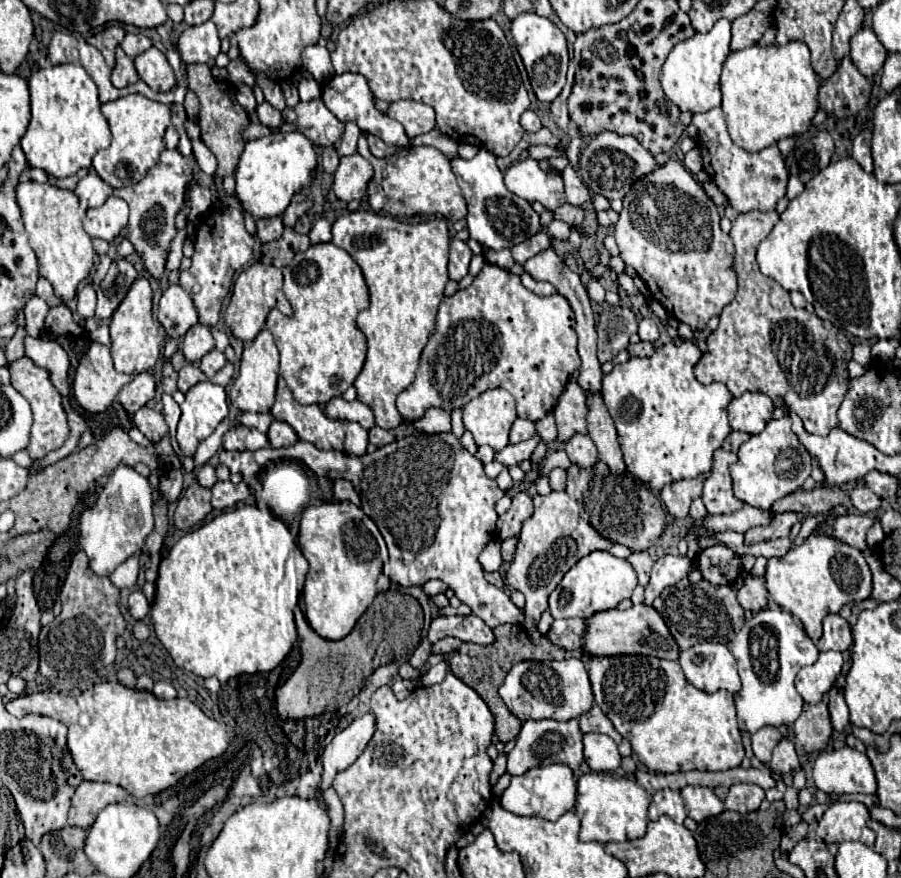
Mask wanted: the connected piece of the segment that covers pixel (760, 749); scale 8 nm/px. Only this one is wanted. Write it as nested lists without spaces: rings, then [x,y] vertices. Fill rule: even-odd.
[[[763,727],[763,729],[759,729],[759,731],[751,737],[755,757],[757,757],[761,763],[769,763],[769,761],[771,761],[773,747],[775,747],[781,739],[783,739],[783,735],[779,733],[777,727]]]

